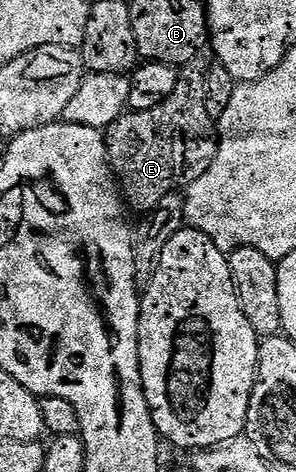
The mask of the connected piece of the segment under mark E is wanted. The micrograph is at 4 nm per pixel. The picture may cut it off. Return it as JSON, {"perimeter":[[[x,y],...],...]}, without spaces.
{"perimeter":[[[200,57],[194,59],[192,63],[182,64],[179,72],[179,80],[177,81],[177,89],[173,89],[173,93],[169,93],[169,97],[165,101],[161,101],[161,105],[157,105],[153,109],[145,109],[144,111],[128,110],[121,118],[106,128],[105,138],[107,141],[107,161],[111,164],[111,169],[115,173],[116,180],[121,188],[121,194],[132,208],[133,206],[139,210],[139,213],[153,211],[155,206],[164,199],[166,195],[174,195],[180,189],[187,188],[193,181],[197,181],[197,177],[201,177],[201,173],[205,173],[209,169],[209,165],[213,165],[213,161],[217,157],[217,149],[219,148],[219,137],[217,134],[216,120],[209,117],[209,105],[207,104],[207,68],[208,60]]]}

